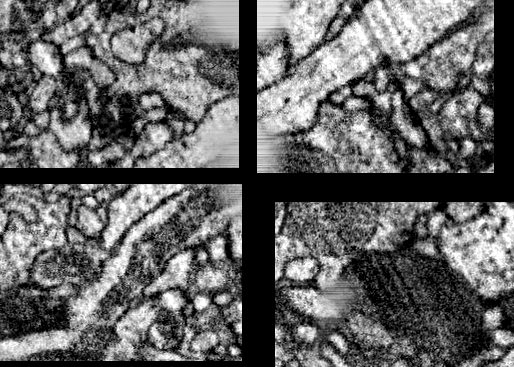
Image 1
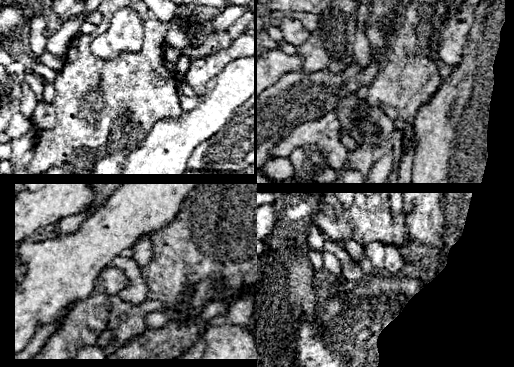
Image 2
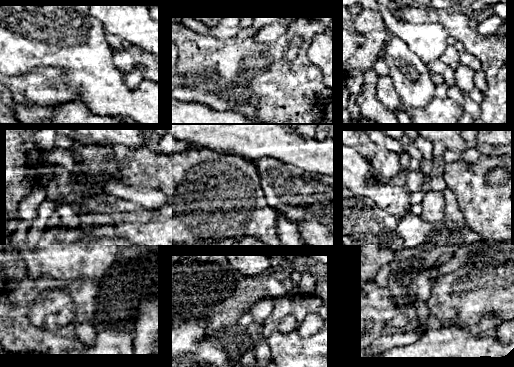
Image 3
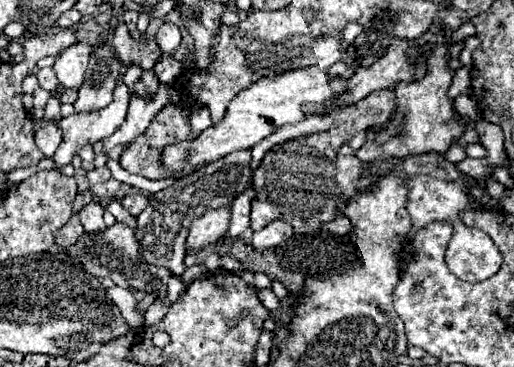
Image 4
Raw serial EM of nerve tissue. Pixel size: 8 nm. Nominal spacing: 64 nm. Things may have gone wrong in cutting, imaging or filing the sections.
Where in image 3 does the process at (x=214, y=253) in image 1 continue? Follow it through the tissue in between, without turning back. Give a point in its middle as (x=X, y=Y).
(x=287, y=233)

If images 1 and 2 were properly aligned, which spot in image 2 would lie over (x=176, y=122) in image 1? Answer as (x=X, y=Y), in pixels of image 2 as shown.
(x=186, y=88)

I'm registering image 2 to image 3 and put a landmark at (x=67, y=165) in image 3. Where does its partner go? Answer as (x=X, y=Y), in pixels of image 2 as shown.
(x=122, y=348)

